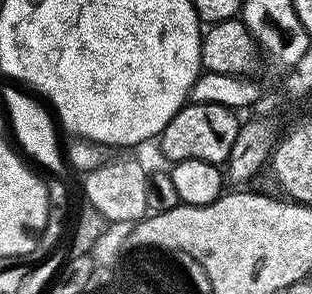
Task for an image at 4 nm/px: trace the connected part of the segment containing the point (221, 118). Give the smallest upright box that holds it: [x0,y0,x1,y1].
[135,103,235,175]

